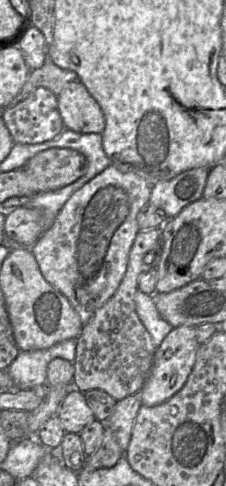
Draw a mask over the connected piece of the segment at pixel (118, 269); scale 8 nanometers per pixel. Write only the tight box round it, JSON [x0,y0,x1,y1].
[30,164,151,325]

